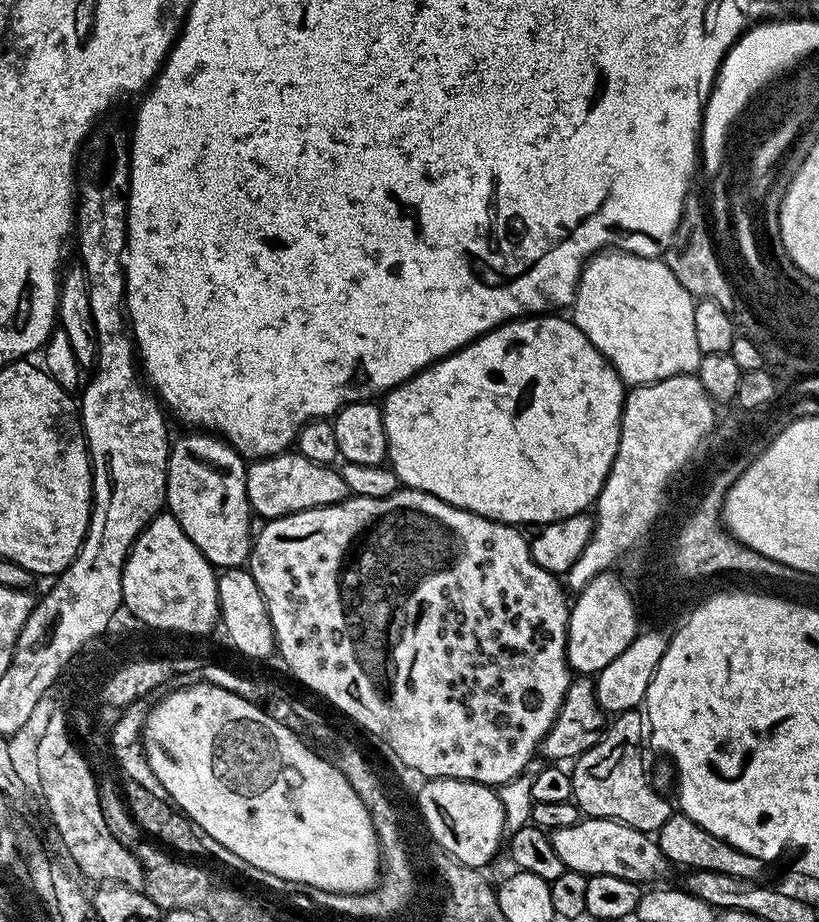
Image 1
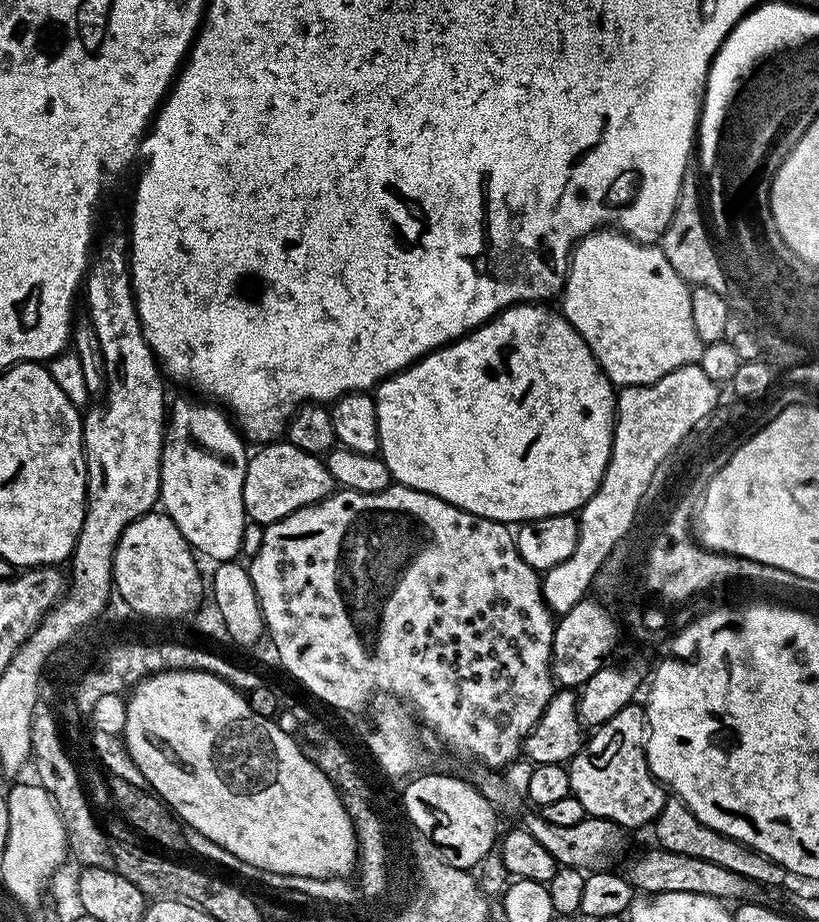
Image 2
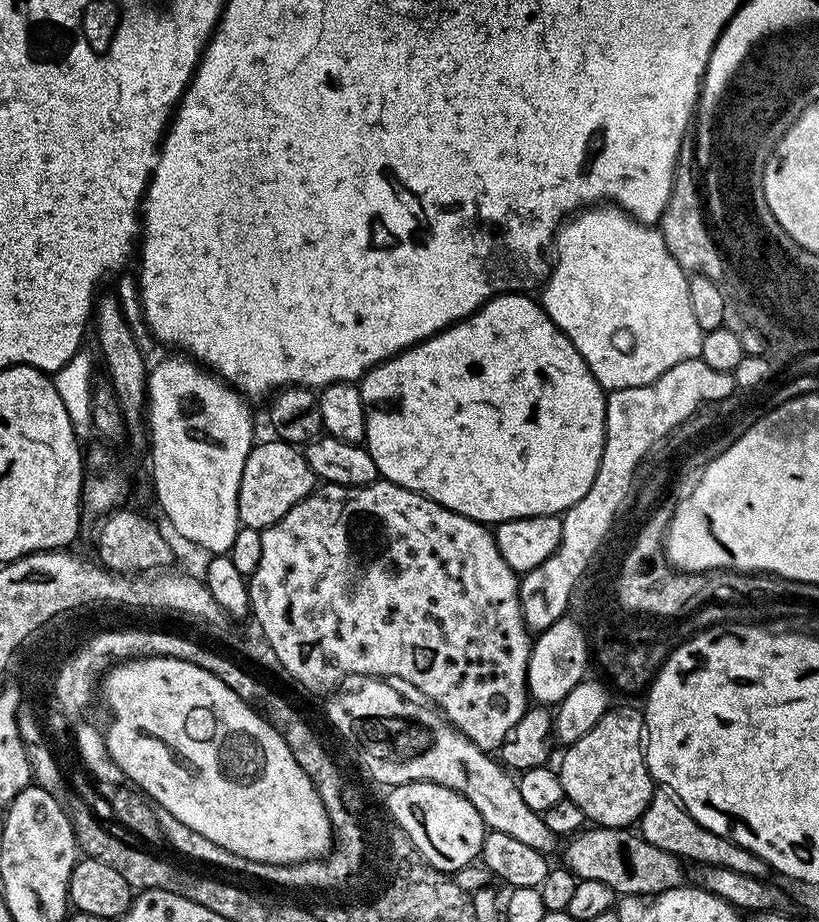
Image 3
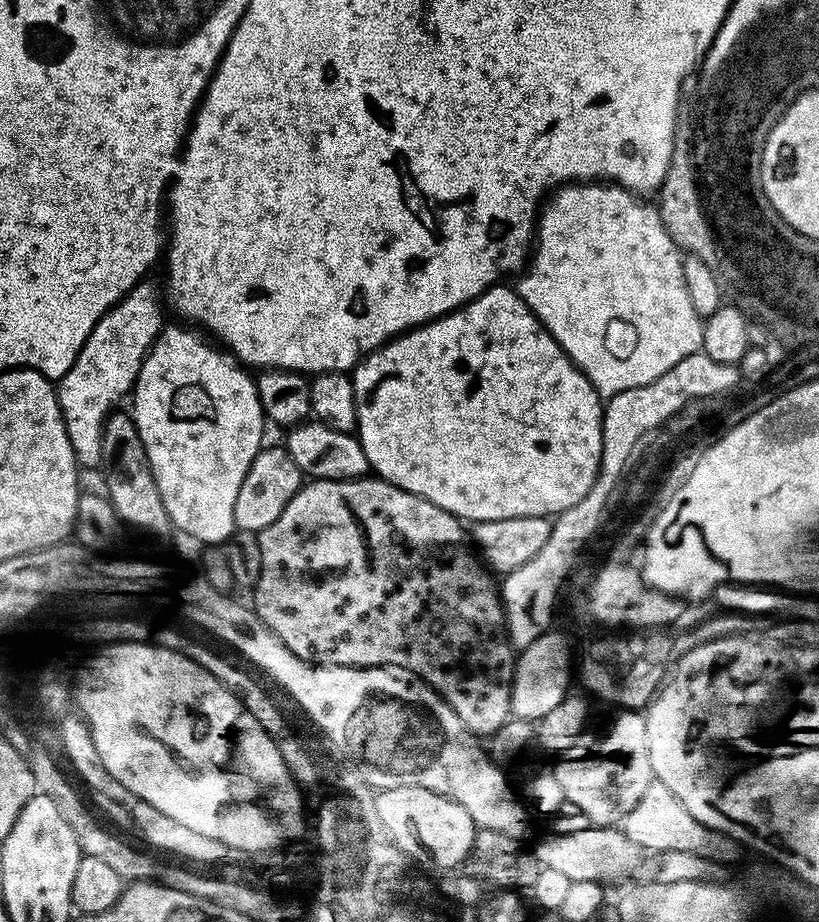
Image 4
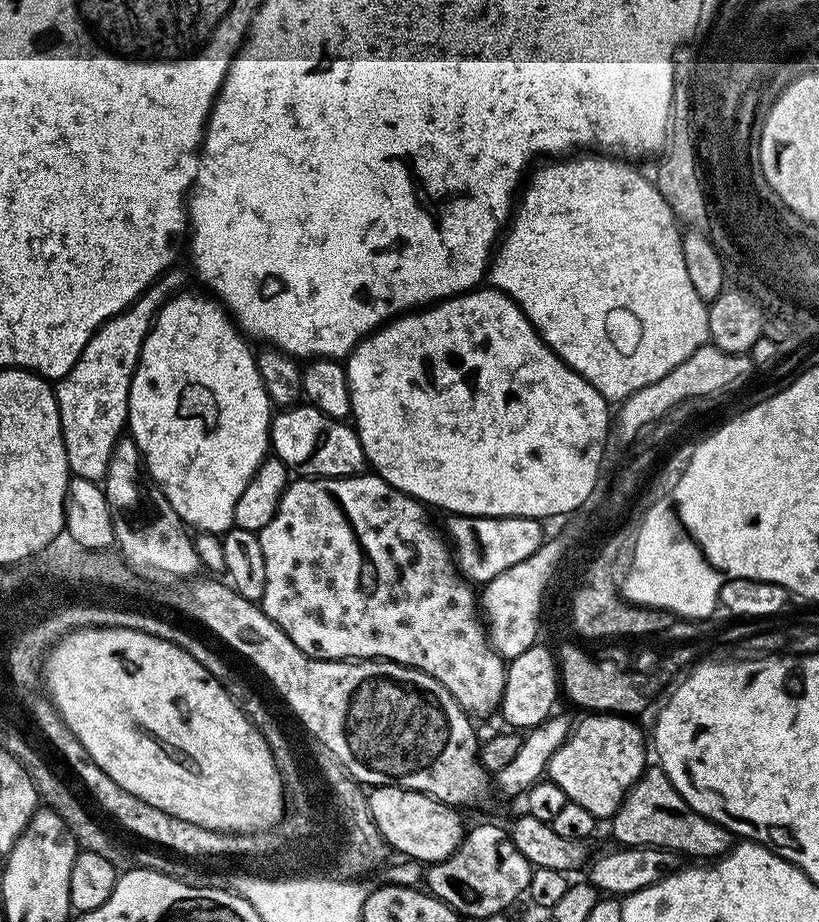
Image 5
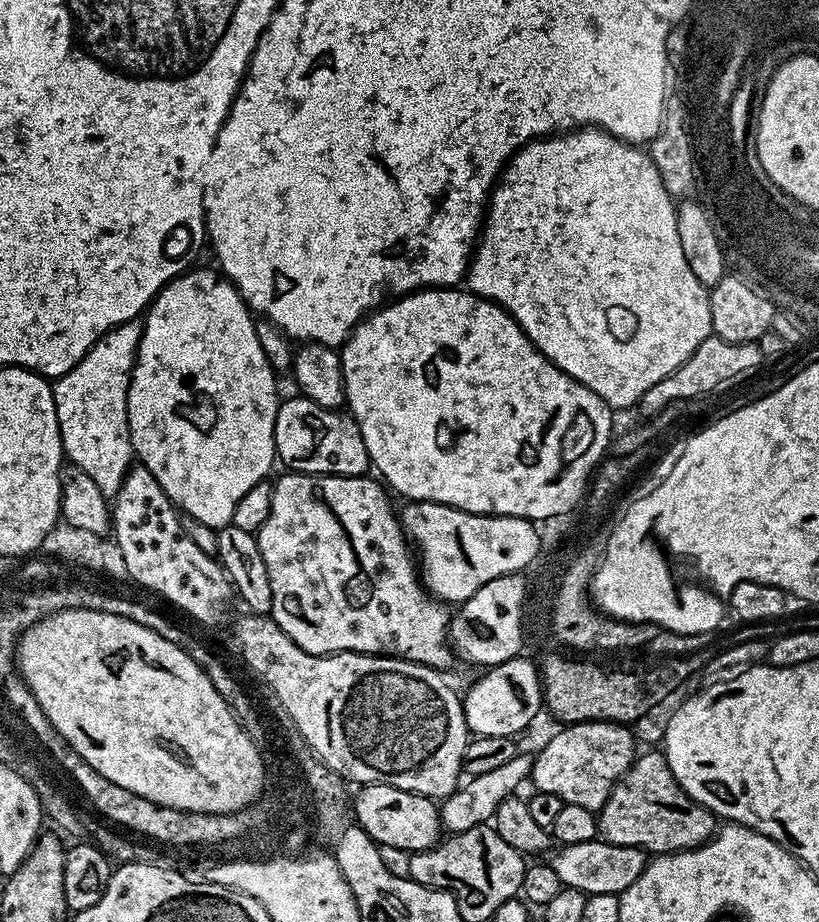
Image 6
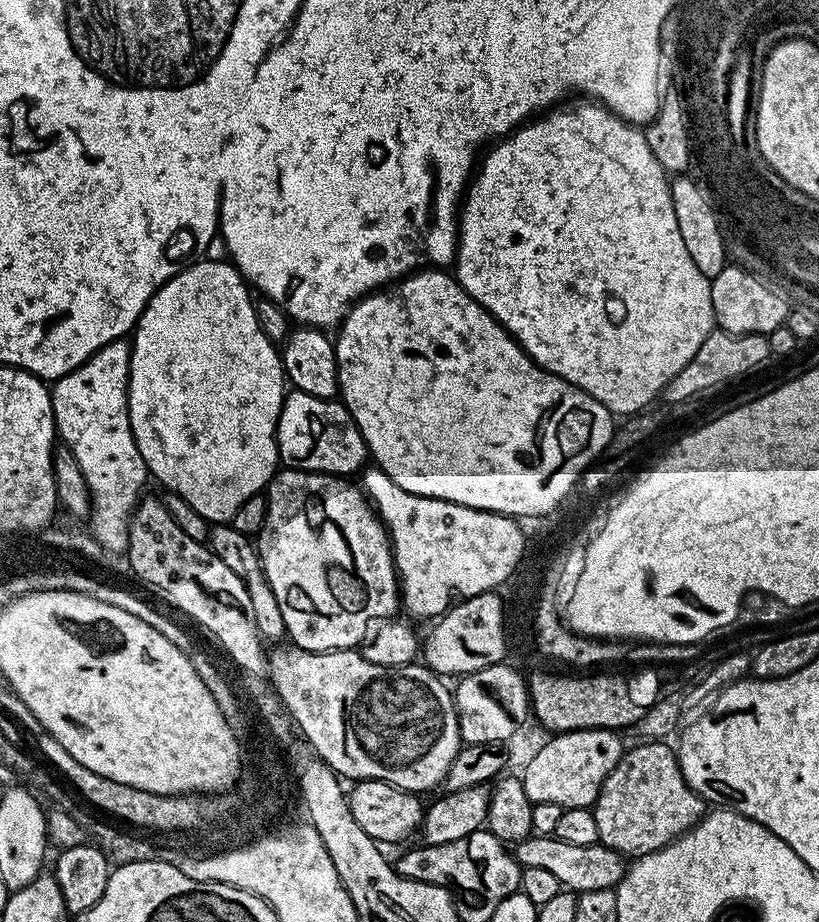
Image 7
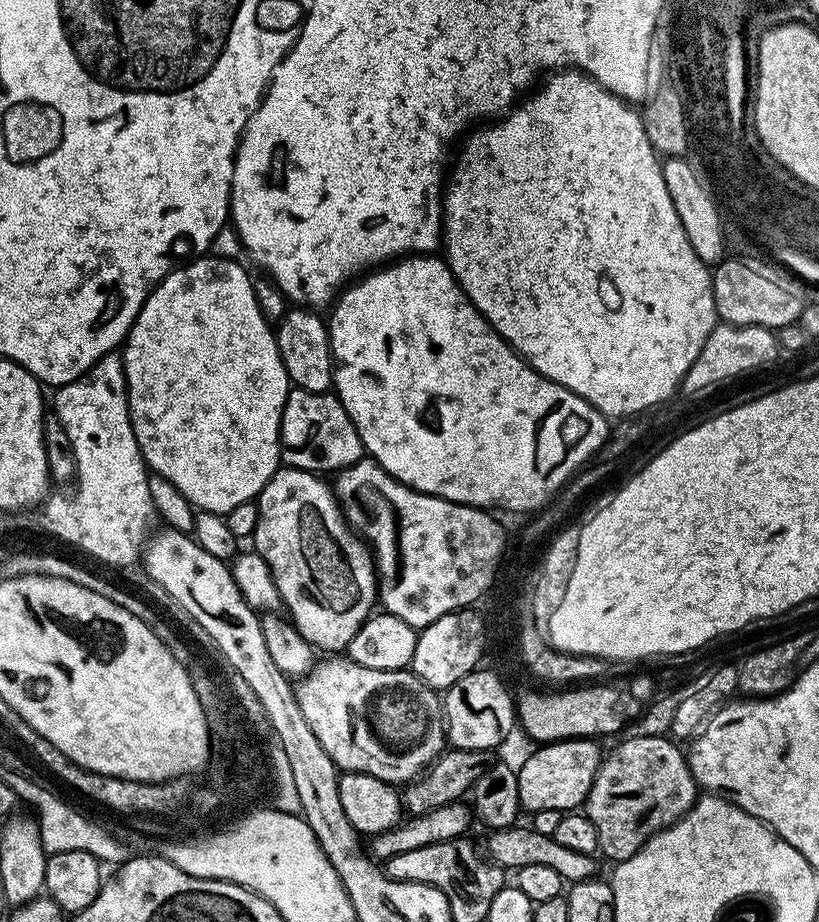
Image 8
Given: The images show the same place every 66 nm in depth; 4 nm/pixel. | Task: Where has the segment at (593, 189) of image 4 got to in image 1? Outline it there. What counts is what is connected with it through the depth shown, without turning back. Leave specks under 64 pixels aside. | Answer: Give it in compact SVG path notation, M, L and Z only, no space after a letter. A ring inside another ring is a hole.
M605 250L596 253L580 269L580 282L570 305L570 319L612 363L625 385L653 384L671 376L699 373L702 354L694 334L695 305L694 297L686 291L682 282L678 282L678 278L674 278L674 270L670 270L663 259Z

